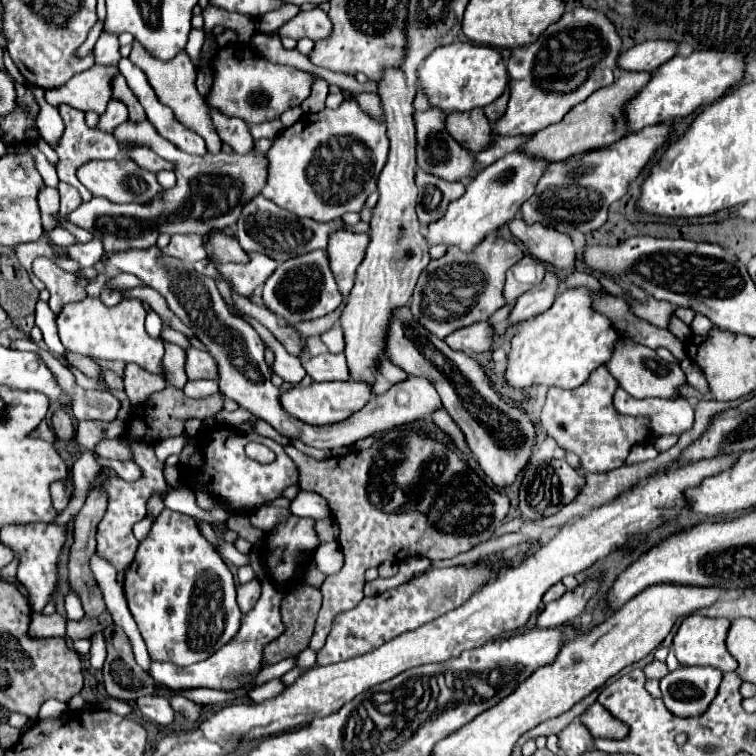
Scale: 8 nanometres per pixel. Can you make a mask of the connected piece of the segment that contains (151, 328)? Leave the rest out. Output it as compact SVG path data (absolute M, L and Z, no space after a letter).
M148 312L148 316L146 316L146 332L152 338L156 338L156 332L162 332L162 330L164 330L164 324L162 324L160 316L156 312Z

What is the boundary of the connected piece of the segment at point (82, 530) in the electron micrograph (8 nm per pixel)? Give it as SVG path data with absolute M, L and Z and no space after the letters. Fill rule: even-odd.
M96 484L88 492L88 498L86 498L84 506L82 506L82 510L78 512L78 516L74 520L74 542L70 546L70 556L68 556L68 586L70 586L72 592L78 594L88 618L96 618L98 614L102 614L106 610L100 586L98 586L98 582L96 582L96 578L94 578L94 574L90 570L90 558L92 558L95 551L94 547L96 547L97 525L102 520L106 508L108 508L108 494L100 484Z

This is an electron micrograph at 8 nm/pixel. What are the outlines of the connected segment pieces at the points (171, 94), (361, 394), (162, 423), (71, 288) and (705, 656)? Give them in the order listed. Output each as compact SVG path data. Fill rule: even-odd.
M134 40L132 52L130 52L130 60L132 60L138 68L144 70L144 74L146 74L150 86L154 88L158 100L160 100L162 104L166 104L168 108L172 108L174 118L176 118L180 124L184 124L186 128L190 128L190 130L194 130L196 134L200 134L200 136L206 140L206 146L208 146L210 152L218 152L220 146L222 146L222 142L220 142L220 138L216 136L216 130L214 130L212 120L210 120L210 116L208 116L208 106L204 104L202 96L200 96L198 90L196 90L196 68L194 68L194 64L190 62L190 56L186 54L186 50L180 50L172 60L160 60L160 58L156 58L156 56L152 56L138 40Z
M362 380L320 382L320 384L314 382L308 388L296 386L288 392L282 392L280 404L290 416L296 416L298 420L304 420L306 424L312 424L312 426L324 426L324 424L334 424L338 420L346 420L348 416L352 416L352 412L358 412L372 396L374 396L372 384Z
M168 384L164 390L148 396L146 402L134 410L128 428L120 436L116 436L112 440L108 440L108 438L100 440L96 444L96 448L94 448L94 452L98 456L110 458L110 460L132 460L132 448L130 446L134 442L146 442L146 444L150 444L150 442L160 442L160 440L166 440L166 438L180 436L182 430L184 430L184 422L188 418L198 418L198 420L214 418L222 410L223 404L224 399L221 394L214 394L214 396L208 396L202 399L188 398L182 390L172 388Z
M38 256L32 262L32 272L46 284L50 292L50 308L54 314L60 312L64 302L78 302L84 300L88 294L84 286L78 284L78 278L58 268L50 258Z
M690 614L682 620L676 636L674 636L674 652L680 662L680 666L712 666L720 668L722 672L734 672L736 660L726 650L726 632L728 632L730 620L728 618L708 618L702 614Z

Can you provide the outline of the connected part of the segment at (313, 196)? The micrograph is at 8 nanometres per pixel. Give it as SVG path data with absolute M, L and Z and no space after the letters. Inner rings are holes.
M344 100L336 110L324 108L314 114L304 114L294 126L276 136L268 150L268 184L262 196L290 210L296 216L308 216L316 222L330 222L346 212L360 212L366 198L376 190L378 176L388 160L388 136L384 124L364 114L354 100Z

